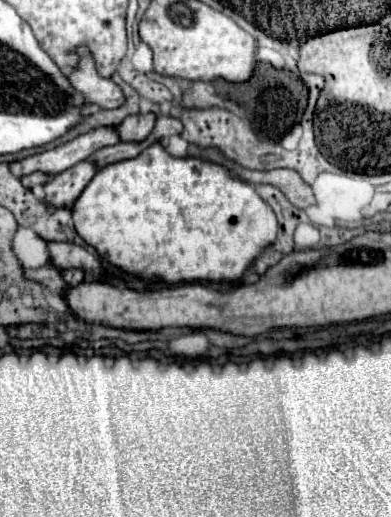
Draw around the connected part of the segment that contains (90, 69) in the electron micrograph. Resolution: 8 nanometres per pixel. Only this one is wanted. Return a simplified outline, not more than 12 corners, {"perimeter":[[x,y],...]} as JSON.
{"perimeter":[[82,47],[80,65],[68,77],[86,103],[118,109],[126,101],[112,79],[96,73]]}

